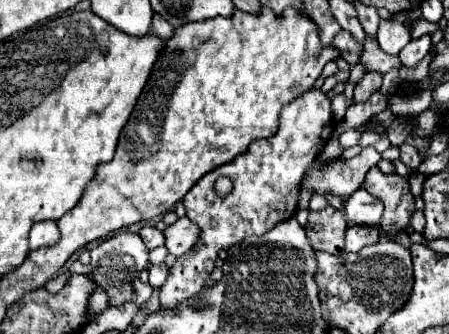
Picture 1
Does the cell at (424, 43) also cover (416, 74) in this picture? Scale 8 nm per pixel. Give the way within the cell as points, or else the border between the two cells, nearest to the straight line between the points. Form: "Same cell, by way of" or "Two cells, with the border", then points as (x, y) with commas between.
Two cells, with the border (401, 66), (408, 68), (416, 67), (420, 63), (420, 61), (422, 61), (422, 59), (426, 57), (427, 53), (430, 51), (432, 47)

